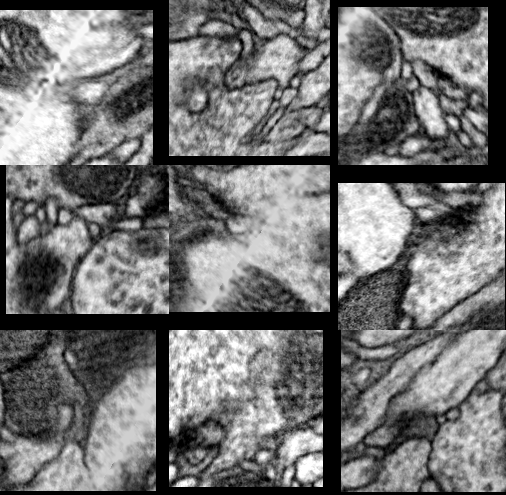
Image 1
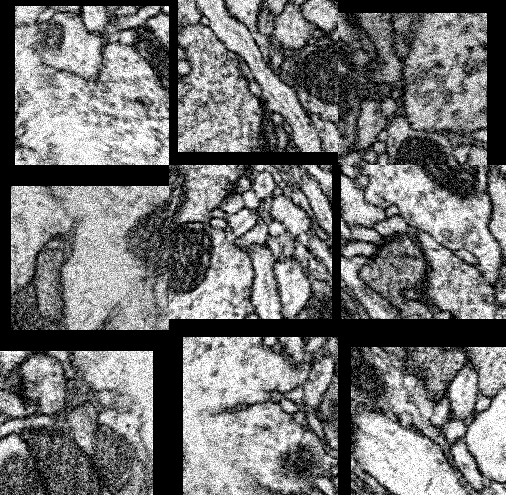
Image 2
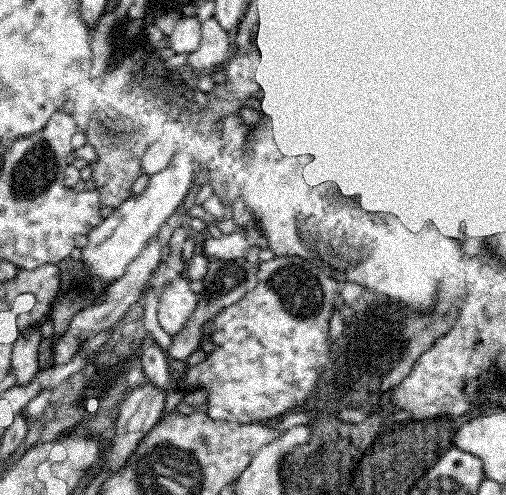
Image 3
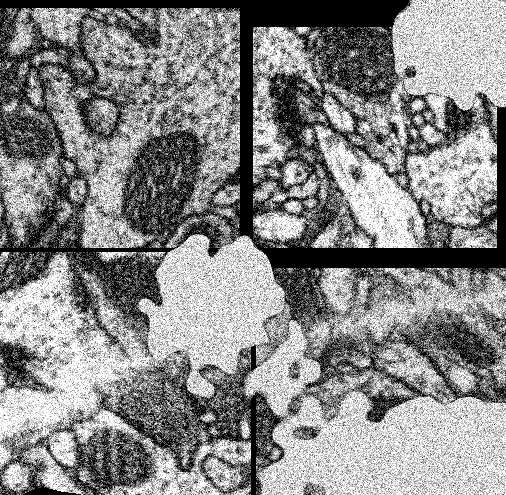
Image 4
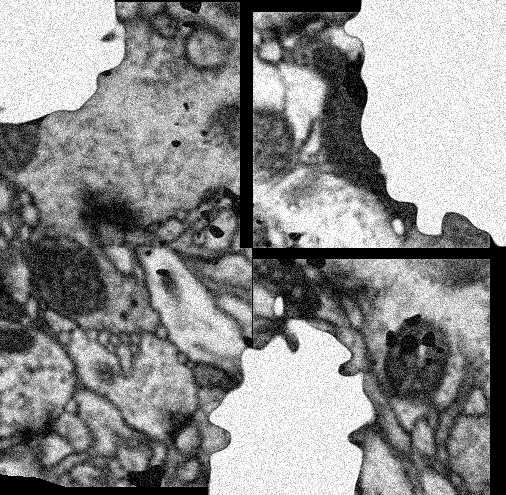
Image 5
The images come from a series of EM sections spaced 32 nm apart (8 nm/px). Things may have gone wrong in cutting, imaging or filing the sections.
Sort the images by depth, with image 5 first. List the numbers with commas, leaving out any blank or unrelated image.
5, 4, 1, 3, 2

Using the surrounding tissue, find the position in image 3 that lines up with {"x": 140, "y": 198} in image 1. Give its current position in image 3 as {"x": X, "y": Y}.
{"x": 123, "y": 77}

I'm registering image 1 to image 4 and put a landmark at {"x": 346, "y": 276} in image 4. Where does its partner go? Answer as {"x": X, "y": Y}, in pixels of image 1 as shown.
{"x": 395, "y": 335}

